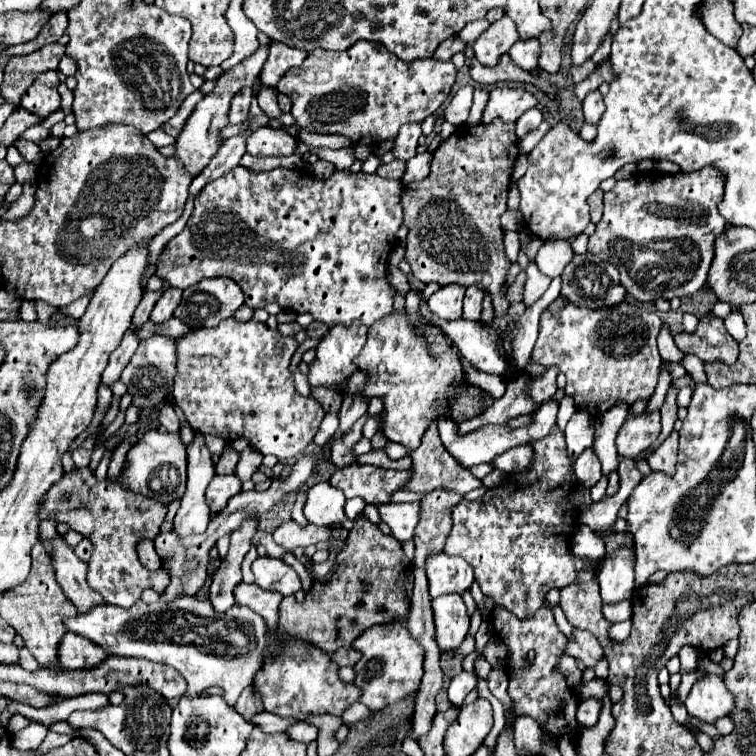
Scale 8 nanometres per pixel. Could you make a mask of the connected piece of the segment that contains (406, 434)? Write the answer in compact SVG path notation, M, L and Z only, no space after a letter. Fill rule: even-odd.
M406 312L388 314L386 318L374 322L368 332L368 344L354 364L368 378L362 398L380 398L384 404L384 436L408 450L416 450L430 422L438 420L436 402L442 402L442 408L448 406L450 416L450 398L446 398L446 386L450 388L466 384L466 376L462 374L462 358L454 342L438 326L428 322L422 332L412 328Z

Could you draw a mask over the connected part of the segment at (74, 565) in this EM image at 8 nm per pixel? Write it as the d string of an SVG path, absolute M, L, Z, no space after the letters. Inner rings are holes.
M40 522L40 540L50 540L54 544L52 566L56 570L58 584L76 606L76 610L80 614L86 614L96 606L104 606L102 596L96 590L90 590L86 582L88 562L80 560L62 540L62 536L56 532L56 522Z

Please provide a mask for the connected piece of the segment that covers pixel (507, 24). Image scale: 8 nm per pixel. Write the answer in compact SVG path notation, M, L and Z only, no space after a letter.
M500 18L498 22L494 22L474 44L474 58L482 64L482 66L496 66L500 56L506 54L512 44L518 40L518 32L514 22L510 22L510 18Z

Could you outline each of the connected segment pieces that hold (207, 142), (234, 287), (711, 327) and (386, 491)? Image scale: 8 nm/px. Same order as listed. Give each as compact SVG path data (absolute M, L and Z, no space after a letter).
M260 46L254 56L246 58L244 62L240 62L238 66L234 66L232 70L224 72L224 74L218 78L216 88L214 88L210 94L204 96L204 100L196 106L194 114L188 118L188 122L186 122L184 130L182 130L182 134L180 134L178 140L176 140L176 142L178 142L176 158L178 158L180 162L184 162L186 170L190 170L192 176L198 176L198 174L204 170L204 166L210 162L210 158L216 154L216 150L220 148L222 142L220 142L220 138L218 138L218 130L220 130L222 126L226 126L226 114L228 114L228 110L230 110L230 100L234 98L234 94L236 94L238 90L242 90L244 86L252 86L252 84L254 84L254 80L260 76L260 70L262 70L262 66L264 66L264 62L266 62L266 54L268 54L268 46Z
M210 278L206 282L200 282L198 286L192 286L186 290L186 296L192 292L204 292L212 296L218 304L216 312L212 312L206 320L202 320L202 326L218 326L222 320L234 316L234 312L244 304L242 290L238 290L238 284L230 278Z
M712 314L700 318L696 334L682 332L674 336L674 342L684 354L694 354L704 364L722 362L730 366L738 358L738 344L726 332L724 322Z
M352 464L348 468L336 470L330 478L330 486L346 494L346 498L360 496L366 504L382 506L388 504L396 490L404 490L404 484L410 480L412 472L394 472L374 466Z

